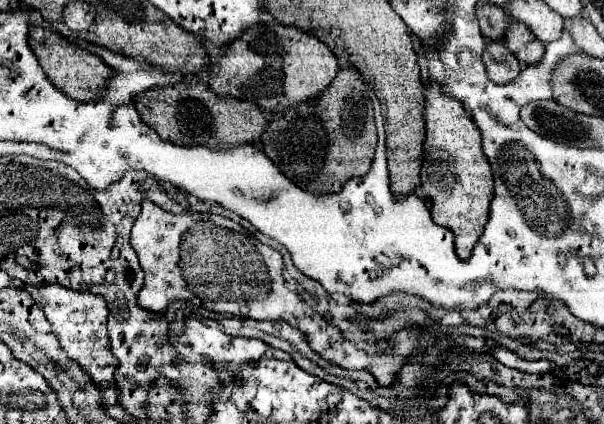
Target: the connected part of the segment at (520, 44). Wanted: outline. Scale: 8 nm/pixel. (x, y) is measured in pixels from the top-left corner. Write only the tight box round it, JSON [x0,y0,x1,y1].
[504,23,544,65]

